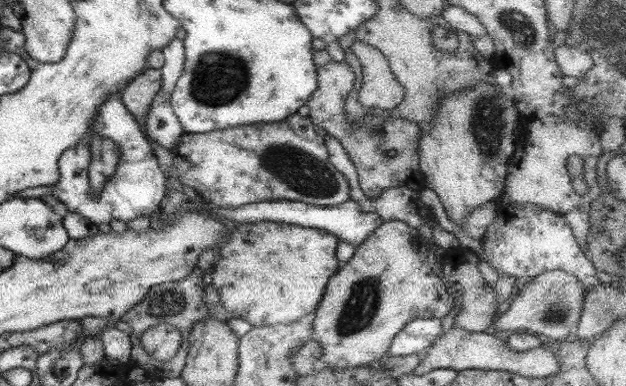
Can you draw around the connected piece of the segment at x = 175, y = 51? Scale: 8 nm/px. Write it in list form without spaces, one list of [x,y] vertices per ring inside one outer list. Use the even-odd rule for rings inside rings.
[[[173,37],[162,49],[162,67],[159,69],[161,73],[160,93],[169,99],[174,83],[181,74],[182,65],[184,63],[184,48],[180,39]]]

